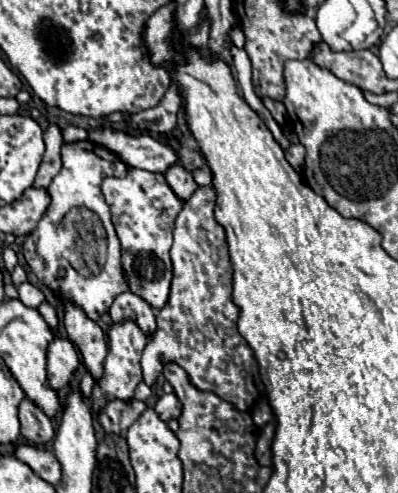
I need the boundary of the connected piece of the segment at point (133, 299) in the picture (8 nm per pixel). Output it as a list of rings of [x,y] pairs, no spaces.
[[[122,292],[114,298],[114,302],[110,306],[110,318],[114,324],[132,320],[146,334],[146,338],[150,338],[156,332],[152,306],[146,304],[140,296],[136,296],[132,292]]]

